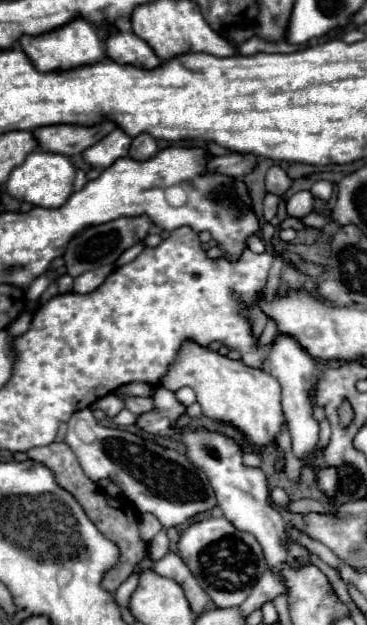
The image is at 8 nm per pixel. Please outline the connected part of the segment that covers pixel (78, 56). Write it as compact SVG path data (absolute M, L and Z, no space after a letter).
M75 18L69 24L55 28L47 34L39 34L39 36L25 34L19 38L19 44L21 44L23 52L27 52L27 56L35 64L35 68L39 68L41 72L53 72L55 68L59 68L59 70L77 68L79 64L93 64L93 62L99 62L105 58L103 42L97 38L91 22L87 22L83 18Z

